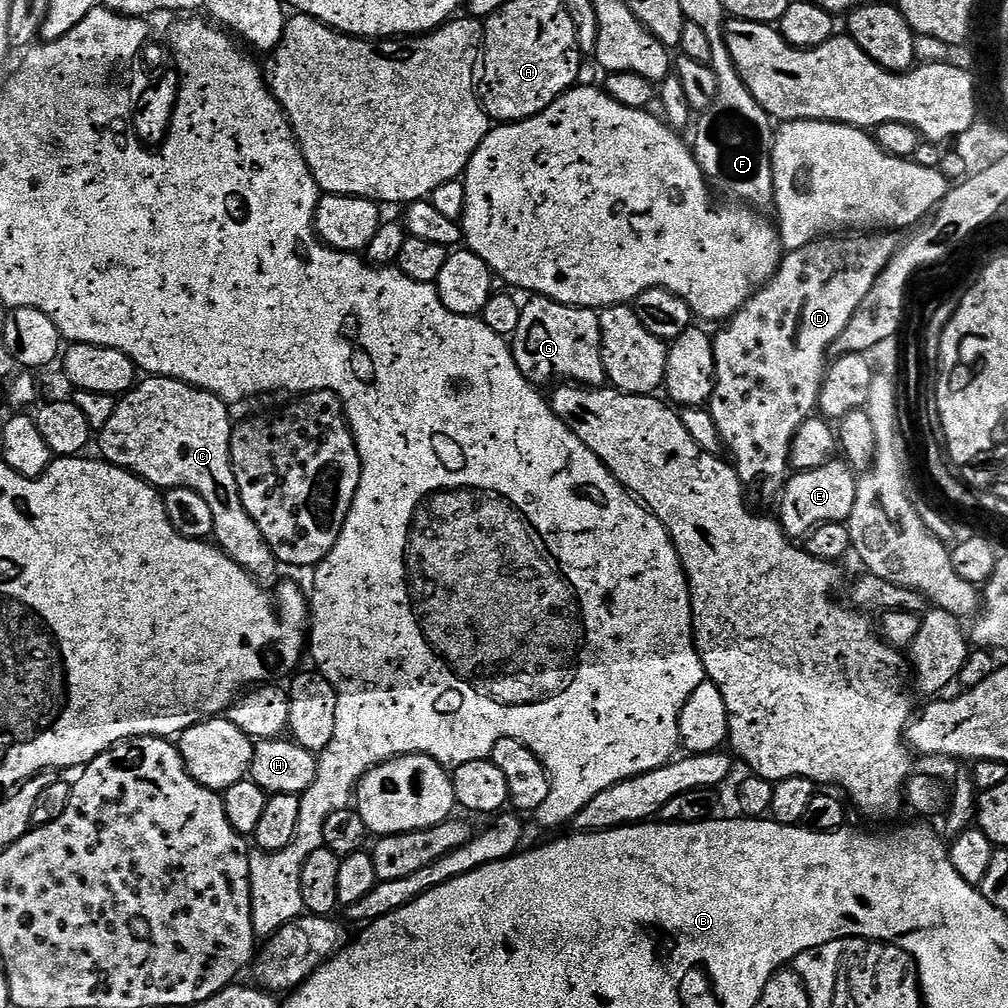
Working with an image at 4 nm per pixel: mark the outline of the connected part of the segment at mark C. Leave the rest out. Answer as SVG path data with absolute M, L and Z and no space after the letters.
M148 376L141 379L131 392L117 399L110 422L106 422L106 426L98 432L99 455L108 463L133 472L147 484L153 484L158 489L189 488L202 494L202 498L206 498L214 514L215 543L231 560L238 562L238 566L242 566L250 575L255 576L261 585L268 586L276 576L278 561L262 530L258 530L254 518L250 518L250 514L246 514L246 506L242 506L242 494L234 478L230 454L234 419L232 420L228 412L231 412L229 405L214 394L203 392L200 388L184 384L174 378Z

